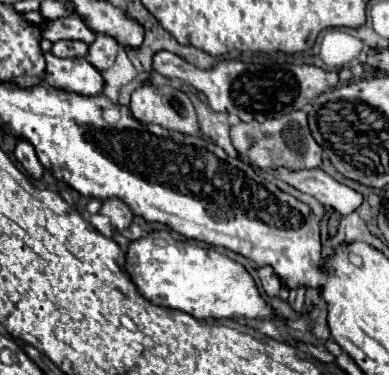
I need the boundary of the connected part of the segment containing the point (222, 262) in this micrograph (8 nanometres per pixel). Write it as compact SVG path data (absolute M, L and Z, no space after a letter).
M168 230L153 231L145 237L147 238L131 242L127 250L125 270L131 276L131 280L135 282L135 286L139 288L139 292L153 304L163 306L163 308L181 310L185 314L191 314L197 320L205 320L205 318L235 318L235 320L237 318L257 318L257 320L263 320L263 318L273 316L271 306L259 296L255 280L239 262L227 258L225 254L213 248L201 248L191 242L173 240Z

